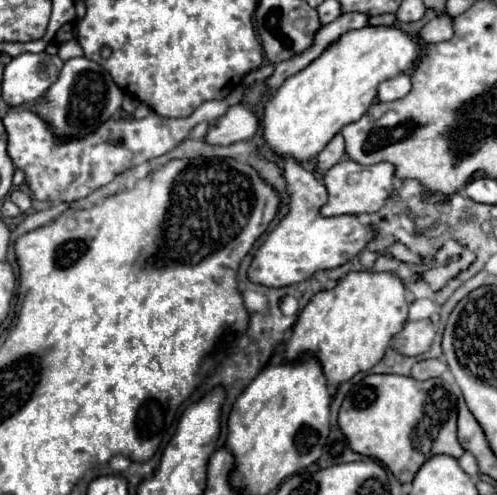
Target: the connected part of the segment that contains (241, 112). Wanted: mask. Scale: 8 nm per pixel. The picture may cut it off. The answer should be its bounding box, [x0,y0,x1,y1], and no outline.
[203,104,259,146]

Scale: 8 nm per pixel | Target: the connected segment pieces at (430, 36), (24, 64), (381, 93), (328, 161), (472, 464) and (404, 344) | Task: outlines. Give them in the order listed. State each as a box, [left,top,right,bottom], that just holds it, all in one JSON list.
[[419,14,453,46],[1,52,63,108],[377,74,411,102],[317,134,345,172],[459,452,479,478],[393,320,435,356]]

